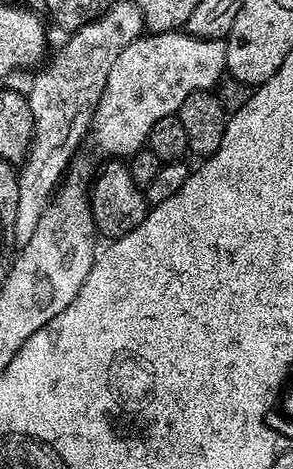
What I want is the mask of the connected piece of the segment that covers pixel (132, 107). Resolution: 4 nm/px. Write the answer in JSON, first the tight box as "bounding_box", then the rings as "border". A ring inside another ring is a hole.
{"bounding_box":[89,30,226,158],"border":[[[182,30],[139,36],[131,44],[124,46],[124,50],[120,50],[120,58],[116,58],[112,71],[108,74],[104,94],[90,121],[89,143],[94,143],[95,150],[103,152],[106,158],[133,156],[149,141],[152,126],[156,126],[160,118],[175,115],[184,98],[188,98],[193,92],[213,89],[223,79],[225,72],[226,46],[222,40],[199,40],[197,36],[191,36]]]}

